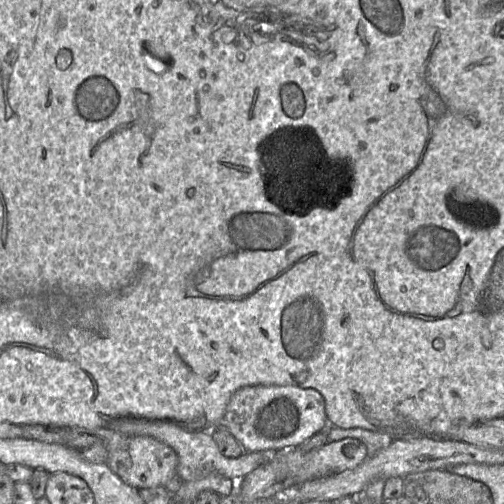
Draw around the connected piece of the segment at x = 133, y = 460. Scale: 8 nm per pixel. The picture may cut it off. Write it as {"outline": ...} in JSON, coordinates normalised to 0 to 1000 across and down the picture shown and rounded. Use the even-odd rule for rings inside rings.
{"outline":[[[296,865],[252,869],[252,881],[232,893],[214,893],[210,923],[248,960],[278,970],[323,964],[351,940],[353,907],[333,883]]]}

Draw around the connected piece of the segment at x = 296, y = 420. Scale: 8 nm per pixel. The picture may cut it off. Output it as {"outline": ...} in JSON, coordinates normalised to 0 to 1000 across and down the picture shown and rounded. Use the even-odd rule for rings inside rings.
{"outline":[[[583,764],[480,768],[460,784],[442,827],[442,841],[486,897],[591,887],[639,855],[645,839],[645,798],[639,784],[623,770],[597,770]]]}

